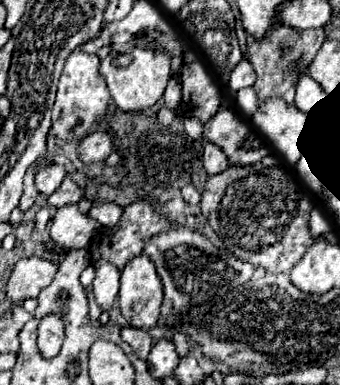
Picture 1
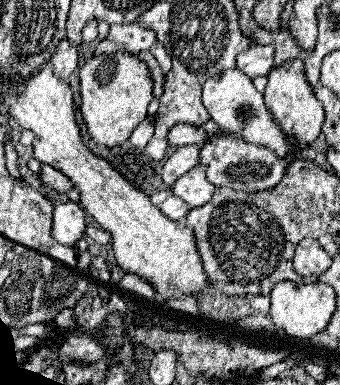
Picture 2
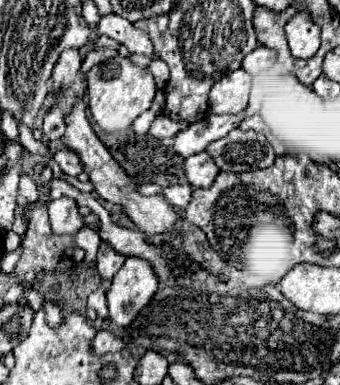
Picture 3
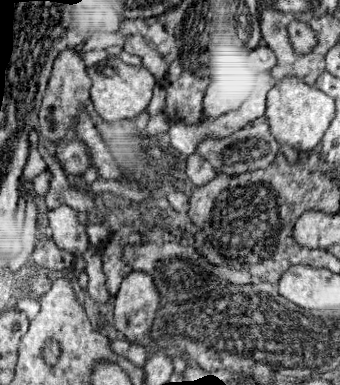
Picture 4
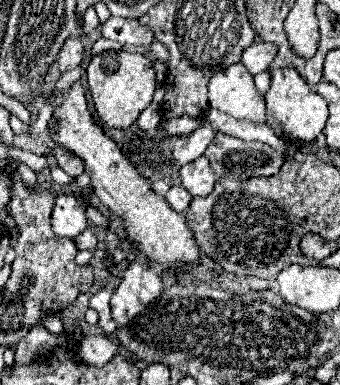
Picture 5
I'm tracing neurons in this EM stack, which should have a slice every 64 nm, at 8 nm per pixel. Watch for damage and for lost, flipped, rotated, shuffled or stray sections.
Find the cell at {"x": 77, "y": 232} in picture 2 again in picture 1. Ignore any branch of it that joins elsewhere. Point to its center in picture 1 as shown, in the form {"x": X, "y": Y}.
{"x": 72, "y": 231}

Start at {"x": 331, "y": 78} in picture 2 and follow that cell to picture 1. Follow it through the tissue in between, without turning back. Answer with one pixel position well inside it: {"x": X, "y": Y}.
{"x": 328, "y": 69}

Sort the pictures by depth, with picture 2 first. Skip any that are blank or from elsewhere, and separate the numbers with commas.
2, 5, 3, 4, 1

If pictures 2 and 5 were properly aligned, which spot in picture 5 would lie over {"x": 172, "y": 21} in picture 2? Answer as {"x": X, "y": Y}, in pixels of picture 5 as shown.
{"x": 176, "y": 14}

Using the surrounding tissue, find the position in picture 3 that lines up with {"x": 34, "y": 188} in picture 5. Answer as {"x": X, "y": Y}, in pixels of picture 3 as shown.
{"x": 32, "y": 187}

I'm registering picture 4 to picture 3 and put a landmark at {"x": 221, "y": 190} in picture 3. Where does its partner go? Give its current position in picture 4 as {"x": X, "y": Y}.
{"x": 217, "y": 194}

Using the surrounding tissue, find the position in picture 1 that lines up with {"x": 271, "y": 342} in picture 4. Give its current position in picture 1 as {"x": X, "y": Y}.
{"x": 274, "y": 336}

